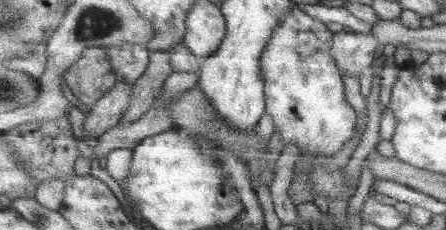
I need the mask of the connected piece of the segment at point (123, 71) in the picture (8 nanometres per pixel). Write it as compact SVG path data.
M142 44L106 47L119 81L135 84L150 63L150 50Z

